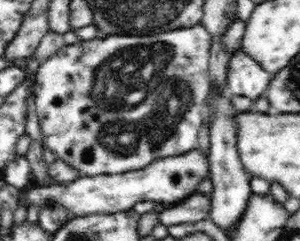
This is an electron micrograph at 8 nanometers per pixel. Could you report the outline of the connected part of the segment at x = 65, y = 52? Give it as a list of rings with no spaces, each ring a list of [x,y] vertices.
[[[199,23],[190,28],[179,28],[173,31],[161,32],[154,36],[124,36],[106,35],[101,39],[87,41],[80,40],[72,45],[64,45],[55,54],[41,61],[35,74],[34,100],[36,105],[37,119],[42,131],[42,146],[45,150],[50,149],[56,158],[72,165],[78,176],[96,176],[122,174],[128,171],[137,171],[147,167],[155,160],[187,153],[189,150],[198,149],[198,133],[204,121],[205,102],[210,90],[210,58],[211,36],[206,27]]]

